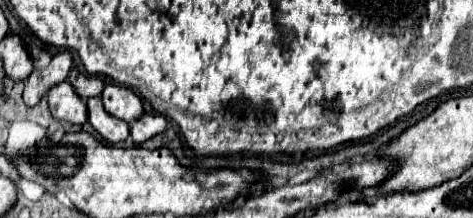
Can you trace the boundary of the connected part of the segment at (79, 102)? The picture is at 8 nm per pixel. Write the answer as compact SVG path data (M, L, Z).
M63 81L49 89L47 93L49 111L57 121L67 121L75 125L83 125L87 121L85 101L73 91L69 81Z

